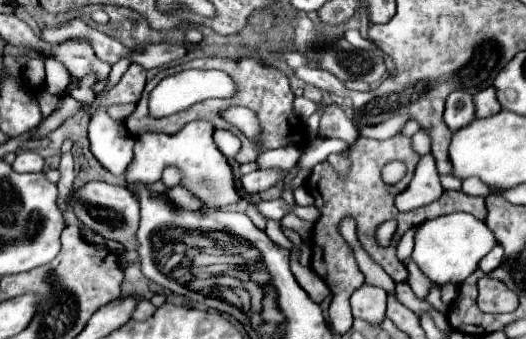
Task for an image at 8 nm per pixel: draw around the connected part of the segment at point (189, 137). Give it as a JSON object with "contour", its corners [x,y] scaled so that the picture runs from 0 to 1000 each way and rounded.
{"contour":[[[371,354],[348,372],[337,395],[298,395],[298,389],[276,389],[257,407],[257,460],[249,472],[249,490],[241,496],[238,531],[245,543],[253,537],[298,537],[306,525],[306,507],[317,490],[333,490],[344,513],[344,549],[363,560],[390,608],[386,614],[424,614],[435,602],[447,602],[458,590],[458,572],[447,543],[447,513],[424,448],[413,437],[405,413],[409,378],[394,354]]]}

